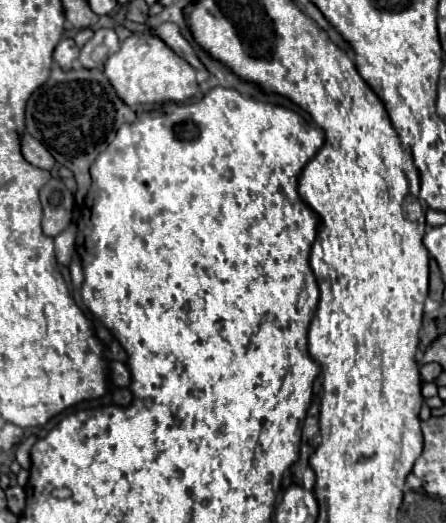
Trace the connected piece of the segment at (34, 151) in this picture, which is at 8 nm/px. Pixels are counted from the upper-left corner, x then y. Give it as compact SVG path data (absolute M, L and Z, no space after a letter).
M27 132L21 134L21 154L29 164L43 170L51 170L55 164L53 156L49 156L49 150L39 140L33 140L33 136L29 136Z

